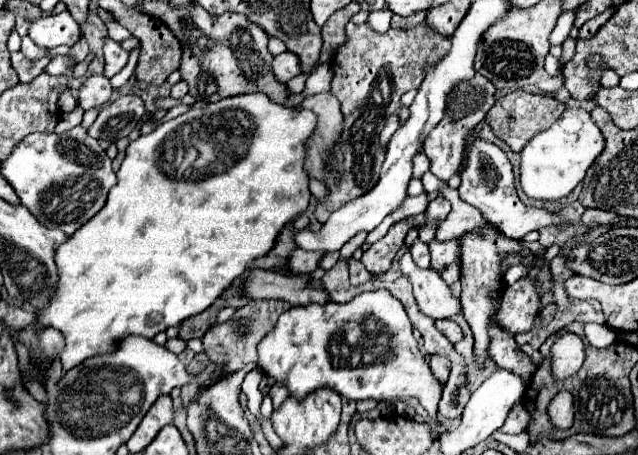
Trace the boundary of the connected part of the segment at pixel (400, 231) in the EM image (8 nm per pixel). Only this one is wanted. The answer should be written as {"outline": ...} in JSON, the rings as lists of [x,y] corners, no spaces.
{"outline":[[[400,221],[400,223],[394,223],[390,227],[390,231],[386,233],[386,237],[382,237],[380,241],[372,243],[370,249],[364,251],[362,255],[362,265],[372,273],[372,275],[380,275],[384,271],[390,269],[390,263],[394,259],[394,255],[398,253],[398,249],[402,247],[404,243],[404,237],[408,233],[408,229],[412,227],[420,227],[416,223],[408,223],[408,221]]]}

